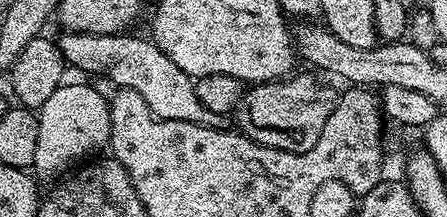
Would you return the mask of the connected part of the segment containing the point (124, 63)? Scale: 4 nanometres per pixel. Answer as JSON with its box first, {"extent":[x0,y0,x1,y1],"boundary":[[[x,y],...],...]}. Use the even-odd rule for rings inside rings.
{"extent":[57,31,226,128],"boundary":[[[67,31],[57,38],[60,51],[65,62],[72,66],[98,75],[106,75],[117,88],[134,89],[146,105],[159,119],[170,121],[186,121],[187,123],[200,123],[204,127],[223,128],[226,123],[225,116],[210,113],[202,101],[198,101],[196,85],[193,76],[182,73],[162,49],[153,43],[151,38],[139,39],[133,33],[118,35],[98,35]]]}

